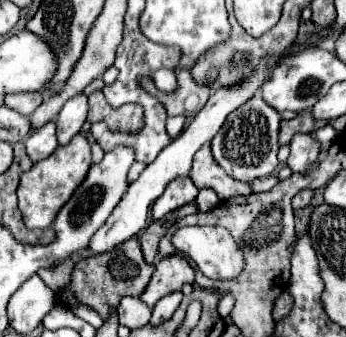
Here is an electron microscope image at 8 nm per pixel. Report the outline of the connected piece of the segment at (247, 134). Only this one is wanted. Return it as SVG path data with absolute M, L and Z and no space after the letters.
M256 95L228 115L226 123L212 139L212 155L218 165L238 181L250 183L254 179L268 177L278 169L278 125L280 113L266 105L260 95Z

